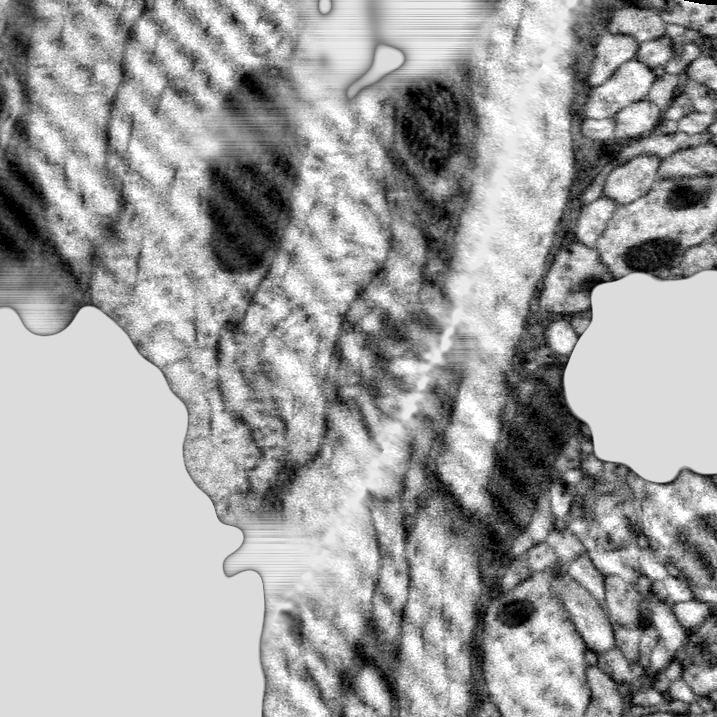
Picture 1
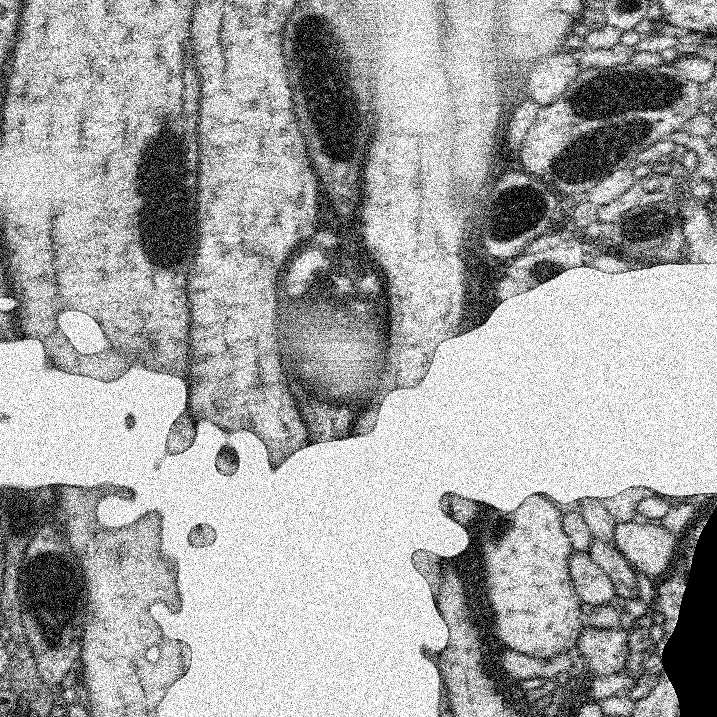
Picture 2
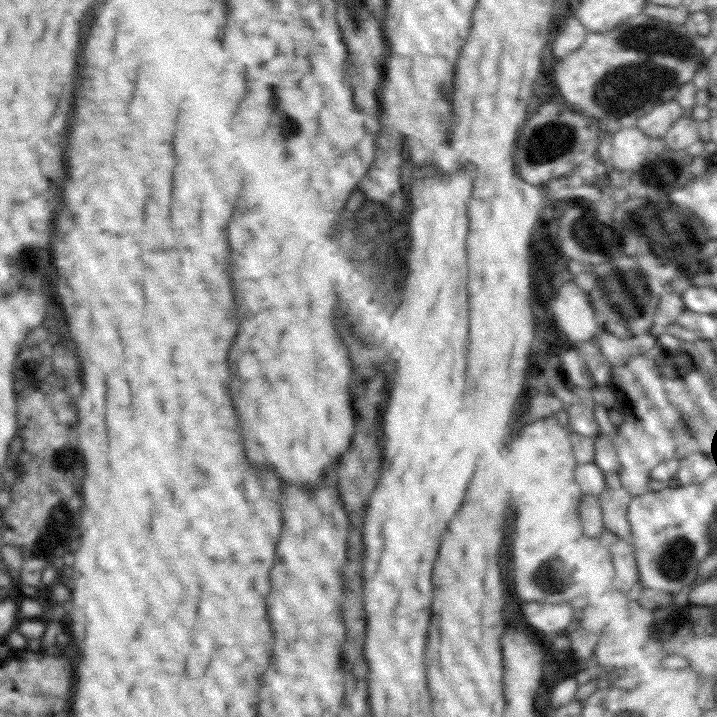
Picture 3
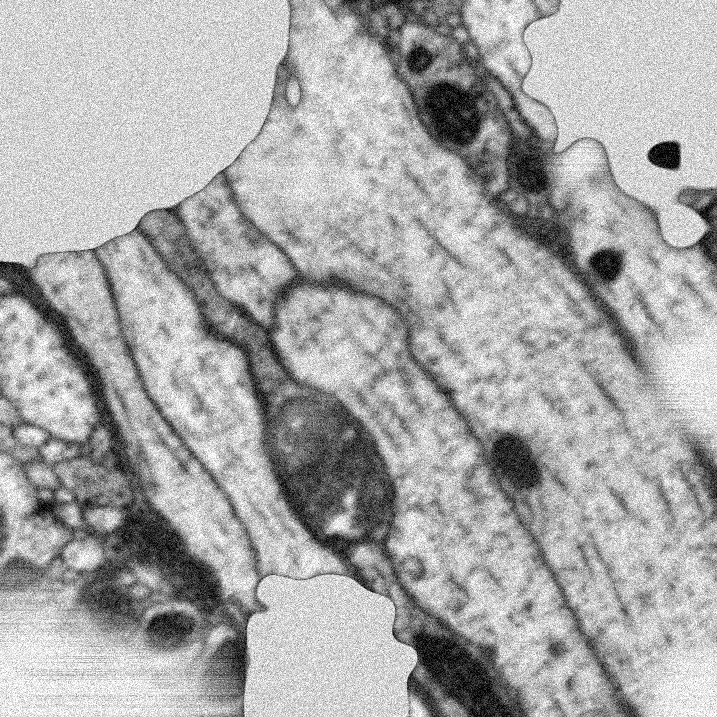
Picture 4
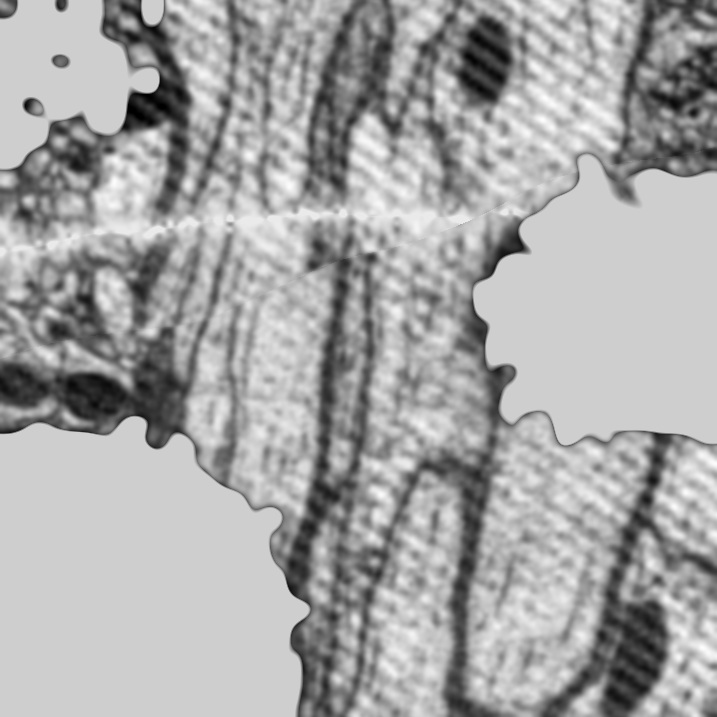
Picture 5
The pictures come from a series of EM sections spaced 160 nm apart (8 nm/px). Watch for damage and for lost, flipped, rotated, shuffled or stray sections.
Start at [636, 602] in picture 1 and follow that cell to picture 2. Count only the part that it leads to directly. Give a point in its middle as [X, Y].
[610, 560]

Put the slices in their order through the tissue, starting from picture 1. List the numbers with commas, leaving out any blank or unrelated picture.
1, 2, 4, 3, 5

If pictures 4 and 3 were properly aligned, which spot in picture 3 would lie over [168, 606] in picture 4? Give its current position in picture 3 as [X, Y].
[573, 247]

